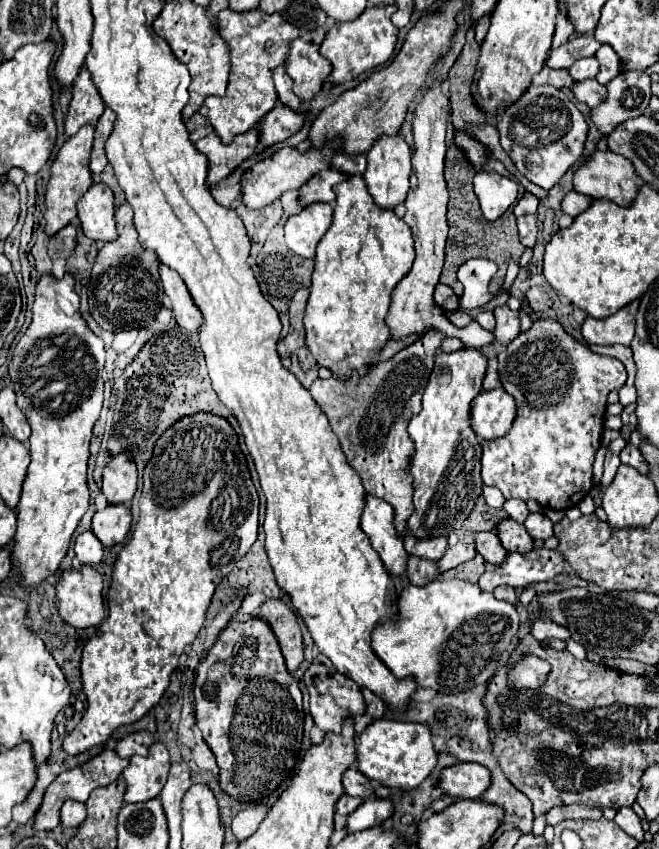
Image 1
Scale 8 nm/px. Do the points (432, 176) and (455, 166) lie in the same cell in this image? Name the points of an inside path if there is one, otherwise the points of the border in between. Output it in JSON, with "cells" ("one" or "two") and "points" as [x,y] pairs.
{"cells":"two","points":[[445,255],[449,234],[447,221],[449,192],[444,170],[449,140]]}

